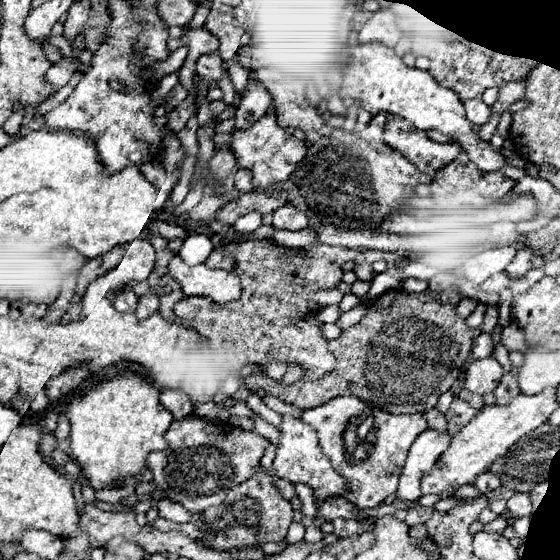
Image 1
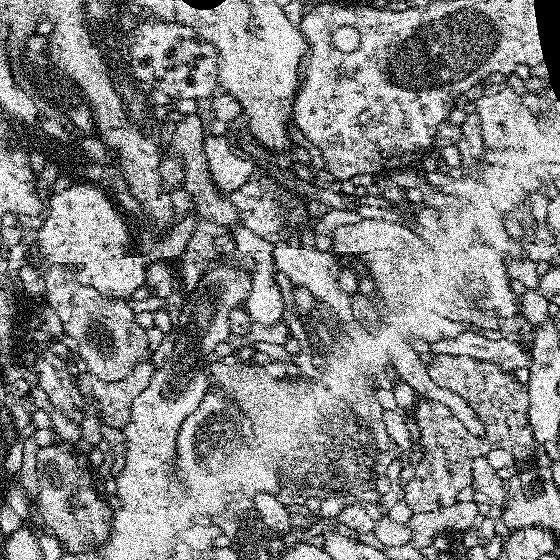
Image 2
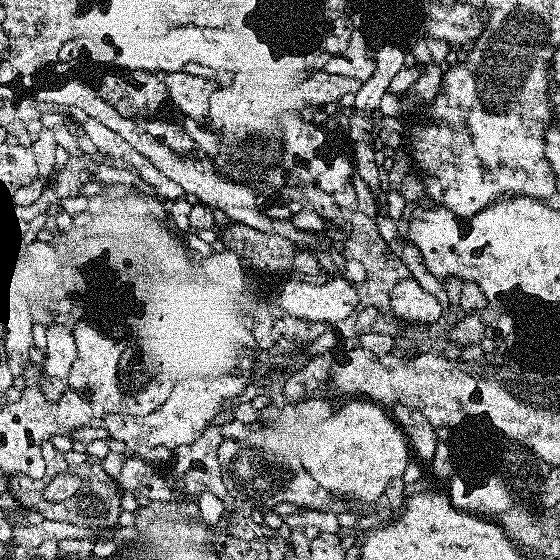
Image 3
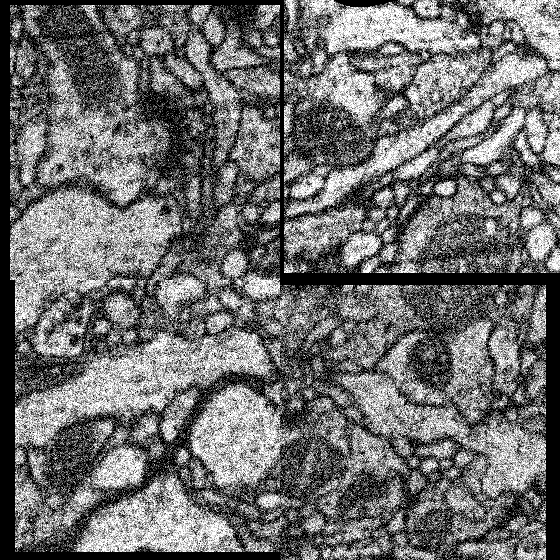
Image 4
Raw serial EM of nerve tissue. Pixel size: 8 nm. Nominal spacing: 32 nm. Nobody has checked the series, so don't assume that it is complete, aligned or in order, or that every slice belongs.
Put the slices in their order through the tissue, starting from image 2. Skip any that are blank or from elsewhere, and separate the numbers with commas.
2, 3, 4, 1

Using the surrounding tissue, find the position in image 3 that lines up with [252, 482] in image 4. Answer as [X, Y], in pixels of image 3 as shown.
[342, 503]

